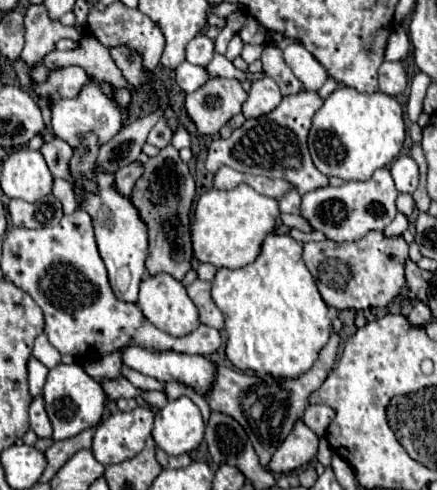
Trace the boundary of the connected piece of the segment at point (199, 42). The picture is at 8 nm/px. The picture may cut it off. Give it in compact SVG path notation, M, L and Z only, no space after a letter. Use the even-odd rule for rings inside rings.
M199 33L191 43L187 45L187 61L195 65L207 65L215 55L215 43L207 35Z

